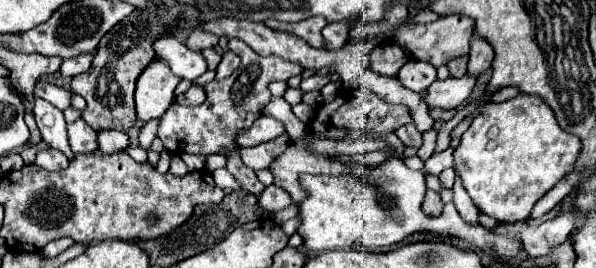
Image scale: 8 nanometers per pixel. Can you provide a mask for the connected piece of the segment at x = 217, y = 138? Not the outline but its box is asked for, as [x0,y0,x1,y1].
[157,39,303,195]

